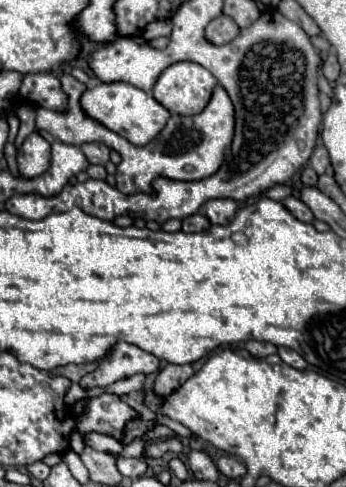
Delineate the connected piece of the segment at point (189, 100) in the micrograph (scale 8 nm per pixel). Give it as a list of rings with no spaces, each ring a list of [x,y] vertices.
[[[176,62],[160,74],[152,94],[172,114],[194,116],[206,108],[216,84],[218,80],[200,64]]]

